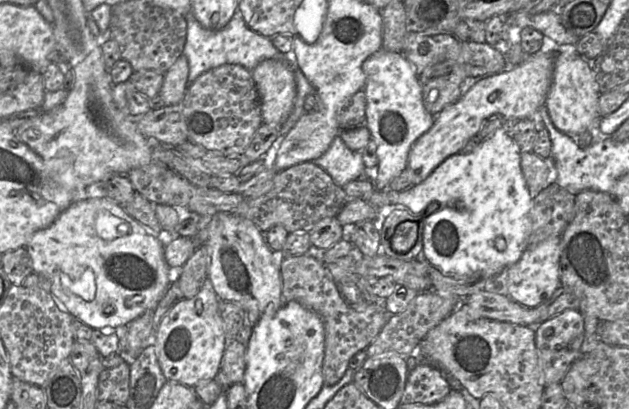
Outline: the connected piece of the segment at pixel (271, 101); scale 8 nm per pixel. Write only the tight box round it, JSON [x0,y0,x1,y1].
[252,59,296,125]

